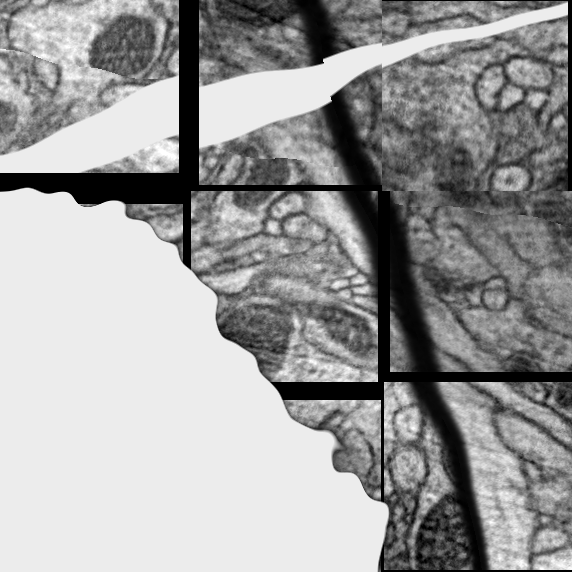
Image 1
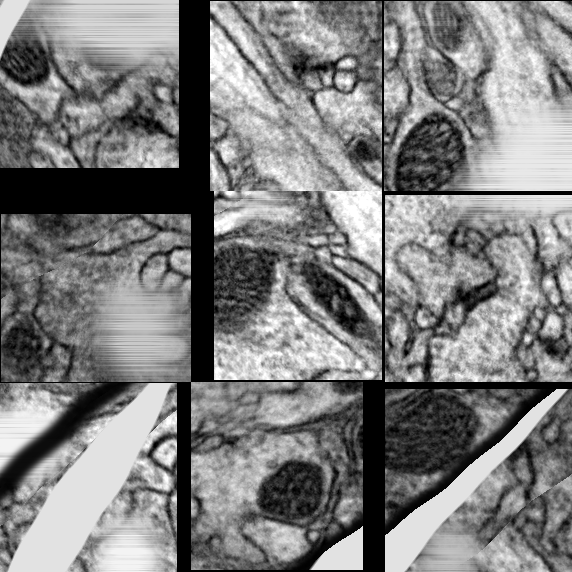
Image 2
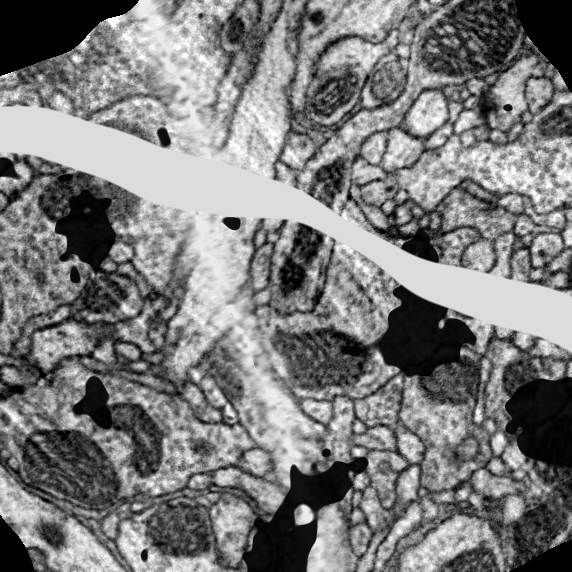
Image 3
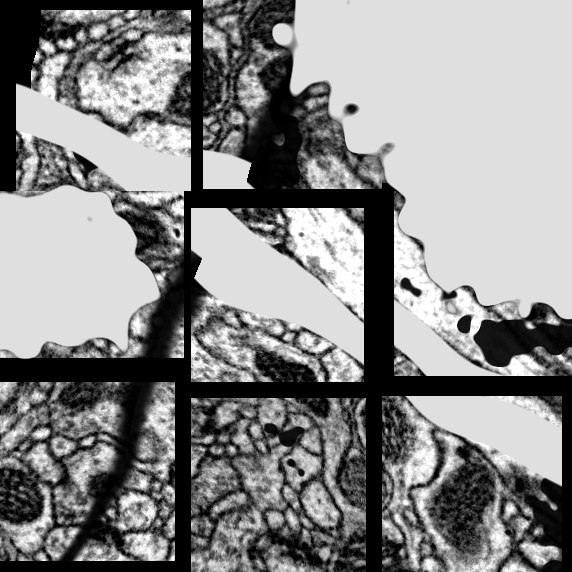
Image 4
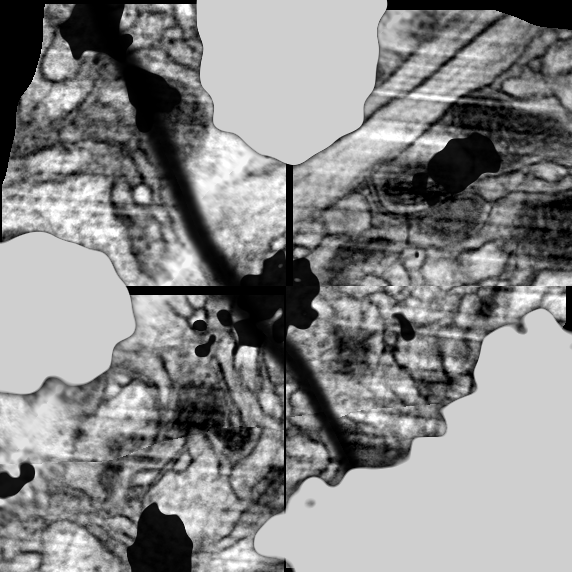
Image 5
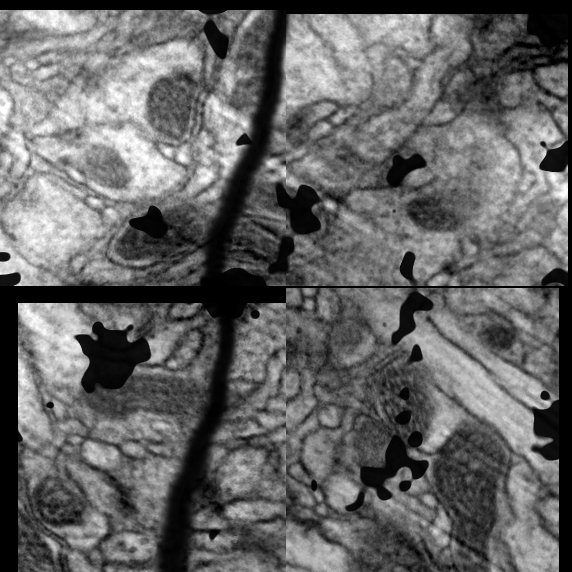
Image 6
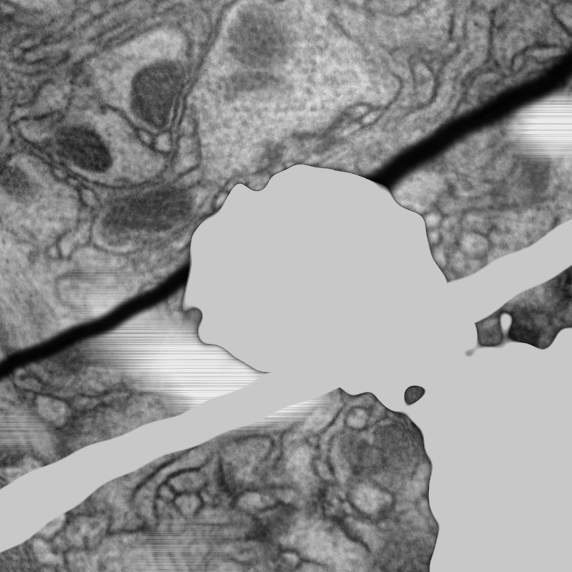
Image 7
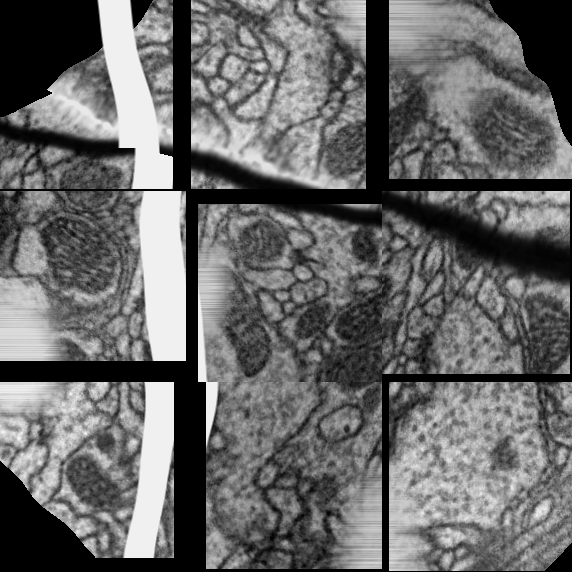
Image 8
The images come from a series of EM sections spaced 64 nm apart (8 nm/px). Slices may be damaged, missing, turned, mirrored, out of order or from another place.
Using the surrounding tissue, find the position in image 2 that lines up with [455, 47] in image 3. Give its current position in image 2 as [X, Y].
[431, 149]

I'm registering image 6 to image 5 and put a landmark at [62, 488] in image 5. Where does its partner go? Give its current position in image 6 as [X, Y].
[44, 94]

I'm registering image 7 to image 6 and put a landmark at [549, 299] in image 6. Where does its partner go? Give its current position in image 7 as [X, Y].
[570, 302]

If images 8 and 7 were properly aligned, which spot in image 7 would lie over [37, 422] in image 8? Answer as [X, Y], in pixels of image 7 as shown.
[566, 292]

